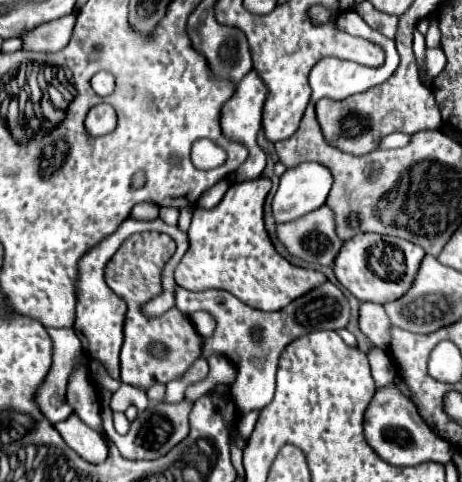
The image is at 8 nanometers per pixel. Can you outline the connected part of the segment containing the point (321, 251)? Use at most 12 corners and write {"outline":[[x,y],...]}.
{"outline":[[326,205],[276,233],[292,255],[330,267],[344,243]]}

